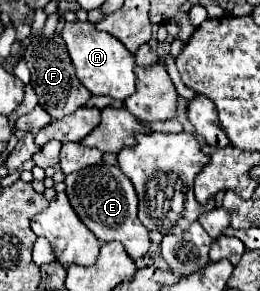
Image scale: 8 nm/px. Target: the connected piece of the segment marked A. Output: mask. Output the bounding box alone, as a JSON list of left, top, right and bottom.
[62,21,136,101]

